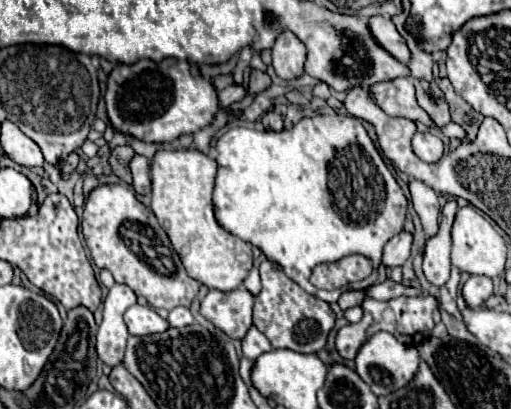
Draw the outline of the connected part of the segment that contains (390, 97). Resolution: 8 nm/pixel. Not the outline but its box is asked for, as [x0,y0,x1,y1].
[370,78,436,128]

